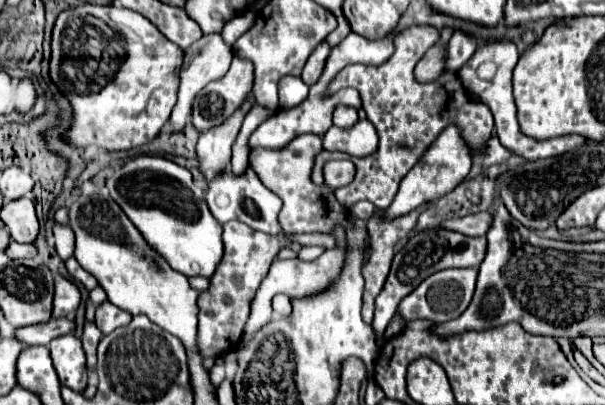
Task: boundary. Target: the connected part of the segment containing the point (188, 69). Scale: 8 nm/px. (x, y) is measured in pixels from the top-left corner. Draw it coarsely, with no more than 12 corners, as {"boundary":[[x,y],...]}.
{"boundary":[[204,35],[186,51],[174,133],[190,121],[206,83],[222,79],[232,49],[220,35]]}

